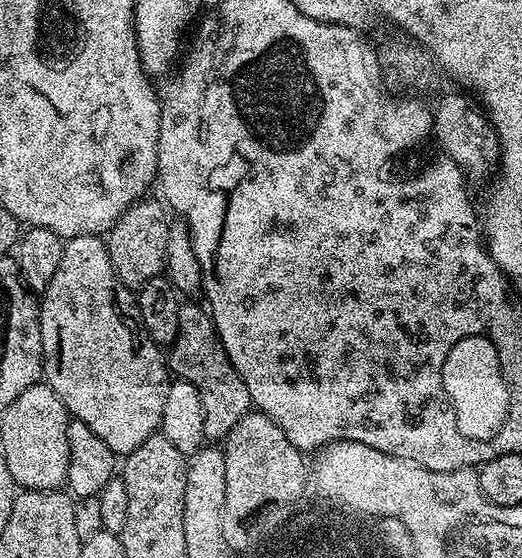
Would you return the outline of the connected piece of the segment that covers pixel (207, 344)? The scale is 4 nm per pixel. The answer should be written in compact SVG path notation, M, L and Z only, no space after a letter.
M183 304L179 307L179 335L169 348L169 370L176 379L197 388L201 408L205 412L205 439L208 443L219 444L229 432L233 432L237 420L249 413L252 404L249 388L245 388L245 380L241 380L239 370L233 368L210 313L200 306Z

